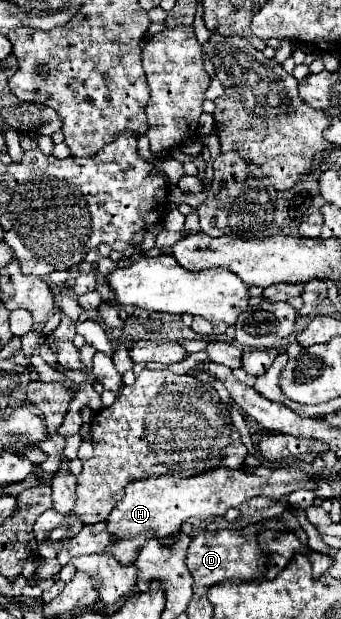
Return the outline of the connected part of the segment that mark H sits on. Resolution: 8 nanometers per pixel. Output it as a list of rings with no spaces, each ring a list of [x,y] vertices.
[[[209,469],[205,473],[193,475],[193,477],[149,477],[145,481],[133,481],[125,487],[125,497],[115,505],[115,509],[109,515],[107,527],[113,535],[113,547],[107,551],[111,555],[117,555],[121,563],[129,565],[133,563],[137,551],[141,545],[155,535],[167,537],[179,531],[181,523],[189,517],[197,519],[207,519],[207,517],[219,517],[225,515],[227,509],[239,507],[241,503],[263,495],[273,501],[279,501],[293,493],[295,489],[315,489],[313,485],[313,475],[301,471],[301,469],[281,469],[275,471],[267,481],[243,473],[243,469]]]

